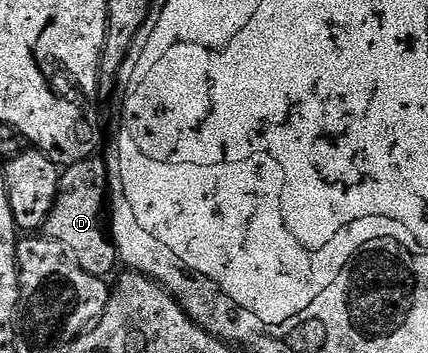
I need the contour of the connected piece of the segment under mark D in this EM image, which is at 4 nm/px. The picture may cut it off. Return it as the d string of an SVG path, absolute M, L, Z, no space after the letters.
M91 158L65 165L58 177L56 202L46 219L44 236L64 246L66 253L80 266L80 270L84 270L84 274L99 278L115 275L114 267L119 267L120 261L118 248L108 231L108 173L105 159Z

